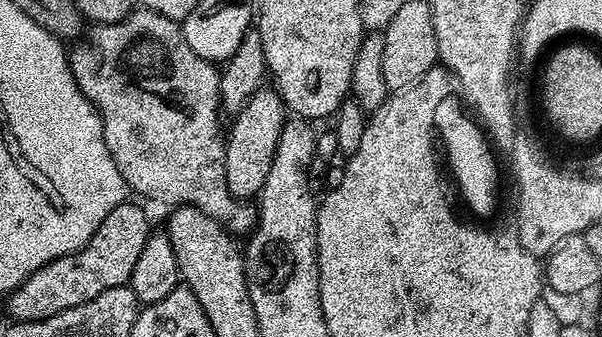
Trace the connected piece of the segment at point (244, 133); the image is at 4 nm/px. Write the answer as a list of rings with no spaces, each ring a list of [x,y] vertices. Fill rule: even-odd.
[[[260,87],[245,103],[245,107],[234,114],[231,133],[226,134],[225,183],[234,197],[258,198],[265,179],[269,179],[269,167],[273,167],[273,155],[281,139],[285,124],[283,98],[271,87]],[[268,88],[268,89],[267,89]],[[251,197],[251,198],[247,198]]]

